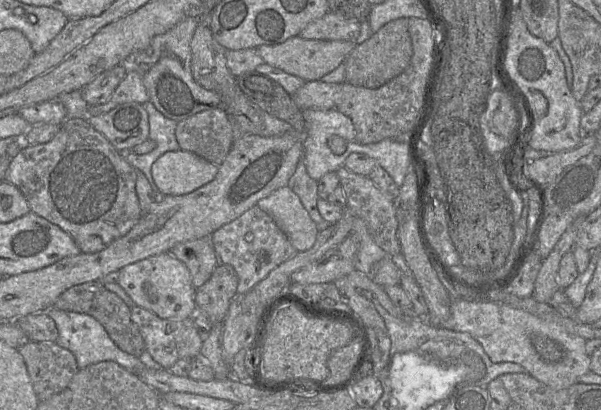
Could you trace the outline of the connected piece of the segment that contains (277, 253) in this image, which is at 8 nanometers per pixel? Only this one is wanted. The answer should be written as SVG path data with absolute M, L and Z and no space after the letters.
M257 205L234 221L222 226L211 236L220 263L231 266L238 276L238 296L244 296L269 273L297 253L286 234Z

